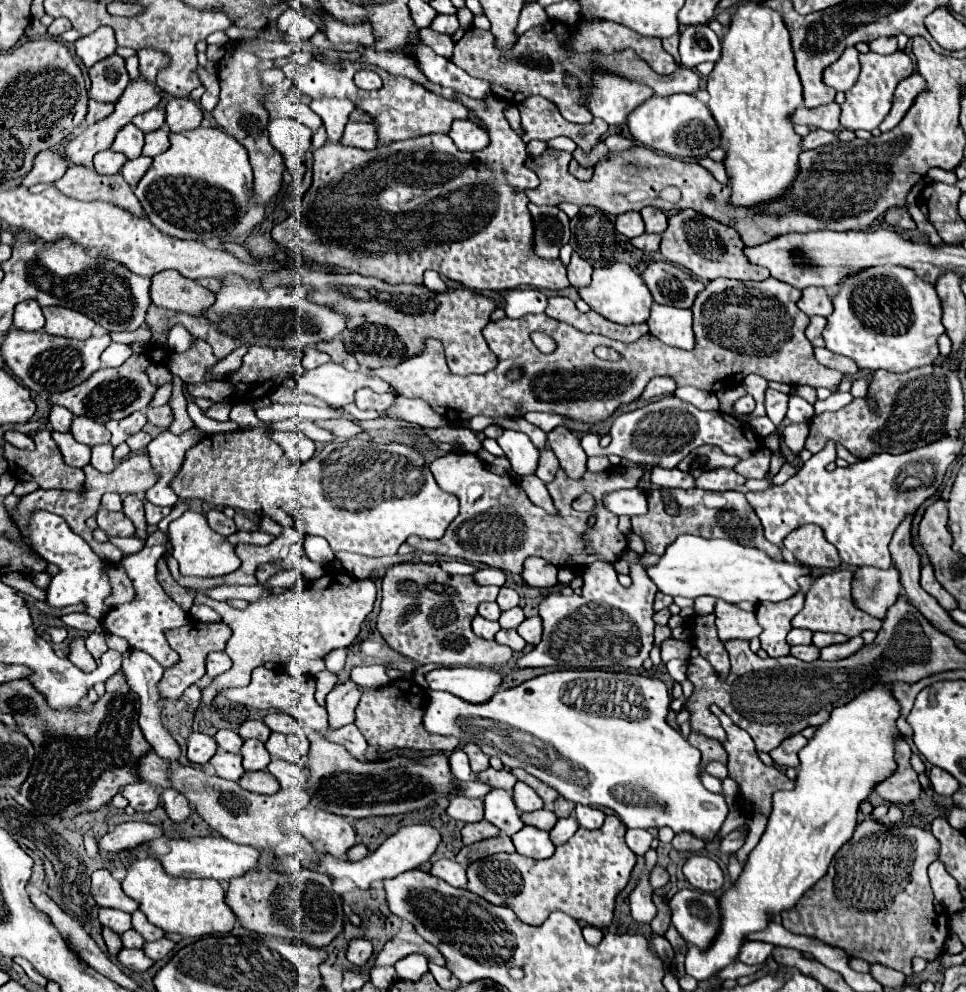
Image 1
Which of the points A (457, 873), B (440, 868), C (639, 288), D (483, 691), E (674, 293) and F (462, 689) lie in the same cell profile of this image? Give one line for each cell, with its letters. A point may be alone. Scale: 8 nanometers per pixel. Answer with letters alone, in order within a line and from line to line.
A B
C
D F
E

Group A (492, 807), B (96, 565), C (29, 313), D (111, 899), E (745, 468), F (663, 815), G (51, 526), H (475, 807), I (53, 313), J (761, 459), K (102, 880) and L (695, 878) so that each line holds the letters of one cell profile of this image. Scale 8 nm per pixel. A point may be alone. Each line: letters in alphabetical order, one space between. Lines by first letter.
A
B G
C
D K
E J
F
H
I
L

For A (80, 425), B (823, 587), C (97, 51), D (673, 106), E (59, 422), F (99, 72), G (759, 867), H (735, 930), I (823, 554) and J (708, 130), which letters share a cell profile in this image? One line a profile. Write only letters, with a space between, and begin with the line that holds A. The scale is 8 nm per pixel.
A
B
C
D J
E
F
G H
I

